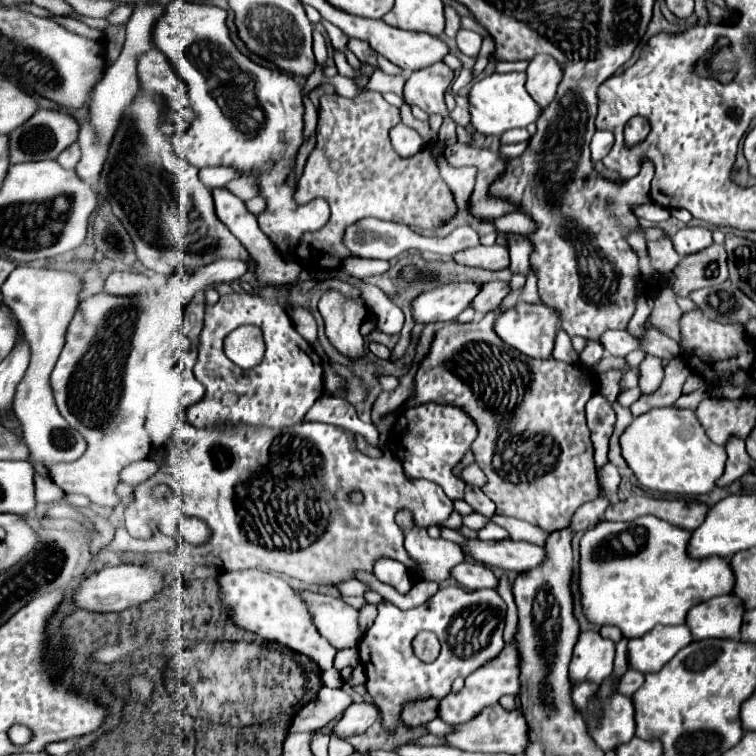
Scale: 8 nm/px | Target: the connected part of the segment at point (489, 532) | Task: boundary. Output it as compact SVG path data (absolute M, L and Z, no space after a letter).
M488 524L486 528L482 528L480 532L478 532L478 538L480 540L504 540L504 538L508 538L508 532L504 530L504 528L500 528L500 526L496 526L496 524Z

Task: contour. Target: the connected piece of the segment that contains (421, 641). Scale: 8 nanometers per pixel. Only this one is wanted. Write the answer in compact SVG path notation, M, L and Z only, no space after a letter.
M420 632L412 642L414 653L416 656L426 663L433 662L440 653L441 645L432 632Z

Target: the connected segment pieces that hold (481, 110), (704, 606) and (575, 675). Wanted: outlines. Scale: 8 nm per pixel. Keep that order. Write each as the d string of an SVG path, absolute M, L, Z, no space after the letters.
M494 72L492 76L478 80L470 90L470 116L474 130L482 134L500 136L506 130L526 128L528 124L536 122L542 108L538 108L538 104L530 98L524 84L526 84L526 72L508 72L508 74Z
M734 594L710 598L694 606L686 624L694 632L696 640L702 638L740 638L740 626L744 618L744 604Z
M598 630L582 632L570 662L570 680L592 680L602 684L606 676L612 674L616 644L610 638L602 638Z

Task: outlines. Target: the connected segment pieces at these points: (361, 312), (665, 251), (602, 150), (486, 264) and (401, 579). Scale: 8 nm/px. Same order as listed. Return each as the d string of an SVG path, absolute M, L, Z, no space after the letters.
M330 288L322 294L317 308L326 322L326 336L330 344L352 360L362 358L366 350L358 328L368 316L368 308L362 304L362 300L344 298L338 290Z
M654 240L654 244L648 244L648 254L652 260L652 268L658 272L674 270L674 266L680 262L678 252L672 246L672 240Z
M596 130L594 138L592 138L592 144L590 144L590 150L592 150L592 160L594 162L600 162L612 148L614 144L614 134L612 132L606 132L606 130Z
M498 244L476 246L470 250L458 252L454 256L454 260L464 266L478 266L478 268L486 268L486 270L502 270L502 268L508 268L508 264L510 264L508 250Z
M384 558L382 562L378 560L374 564L374 574L378 580L396 588L400 594L406 594L414 586L408 568L404 564L398 564L396 560L390 560L390 558Z

